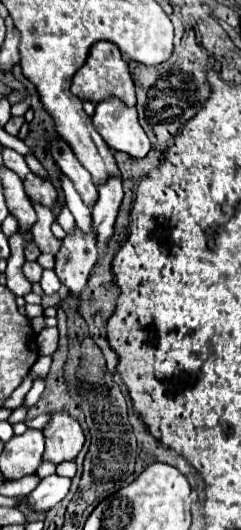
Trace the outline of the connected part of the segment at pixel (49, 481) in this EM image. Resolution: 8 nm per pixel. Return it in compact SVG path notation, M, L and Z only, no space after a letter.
M59 474L45 476L41 478L39 486L31 492L31 496L27 496L27 502L35 510L49 510L67 496L69 486L71 486L71 478L65 478Z

